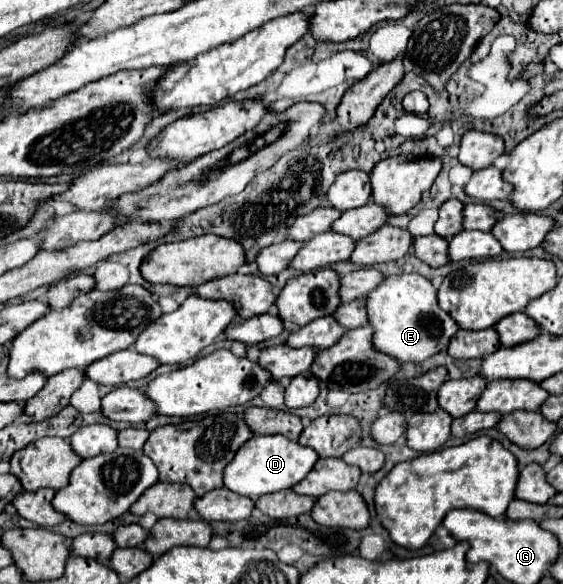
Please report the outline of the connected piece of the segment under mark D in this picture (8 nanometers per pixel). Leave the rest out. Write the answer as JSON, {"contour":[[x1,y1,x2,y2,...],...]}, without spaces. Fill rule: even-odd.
{"contour":[[257,435,251,441,247,441,231,465,225,469,225,487,233,489,239,495,257,499,265,493,281,491,281,489,291,489,297,485,317,463,319,455,311,447,303,447,297,441,291,441,283,435]]}

